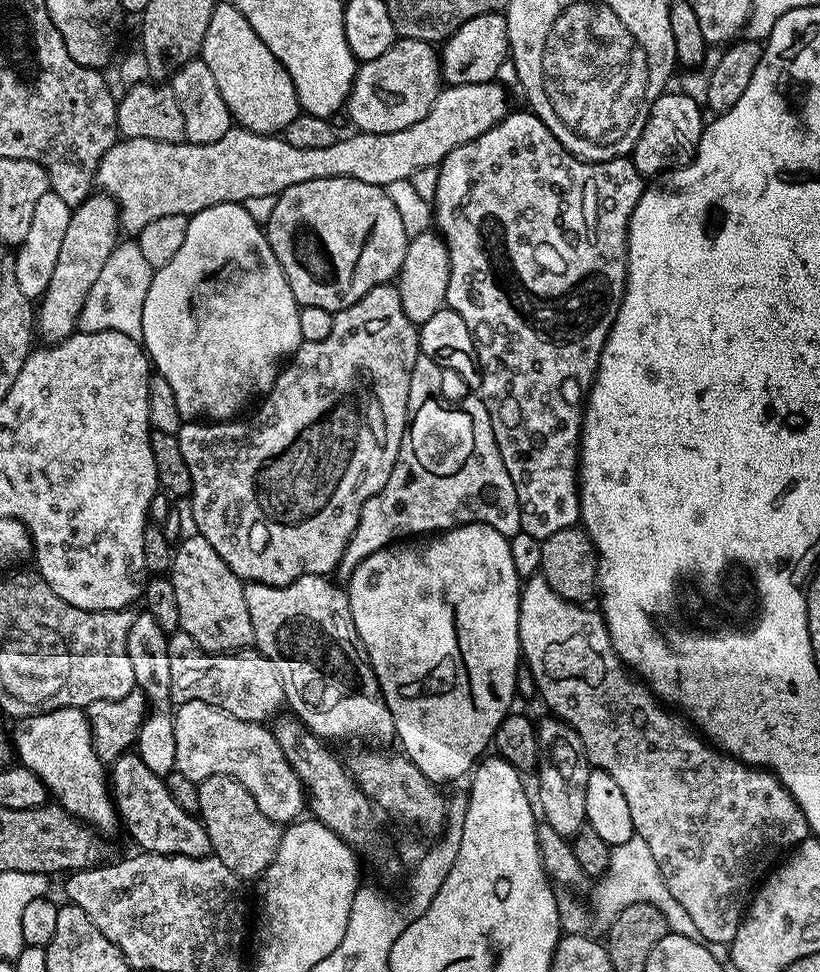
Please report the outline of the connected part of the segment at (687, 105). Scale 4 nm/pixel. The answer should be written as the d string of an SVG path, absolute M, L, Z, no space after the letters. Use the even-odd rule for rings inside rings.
M665 90L654 102L646 126L630 157L640 175L645 178L659 177L677 166L691 164L700 144L700 135L704 133L706 116L700 113L701 101L690 98L683 90L672 91Z

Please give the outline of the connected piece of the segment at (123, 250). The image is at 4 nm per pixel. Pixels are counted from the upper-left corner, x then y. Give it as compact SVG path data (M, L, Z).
M135 242L124 243L117 243L106 266L102 266L102 274L98 274L98 282L90 286L78 328L81 332L114 330L118 334L142 341L142 306L146 302L146 290L150 290L154 269L150 262L146 262L142 250Z

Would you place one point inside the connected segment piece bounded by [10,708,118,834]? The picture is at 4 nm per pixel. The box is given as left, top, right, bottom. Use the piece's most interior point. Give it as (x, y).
(57, 745)

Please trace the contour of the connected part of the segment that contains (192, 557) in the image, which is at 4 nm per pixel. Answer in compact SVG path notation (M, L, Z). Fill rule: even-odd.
M200 535L183 538L175 545L174 551L176 557L170 579L174 594L178 597L179 631L190 634L190 638L194 638L194 642L198 642L198 646L208 652L238 652L247 649L253 643L253 638L250 610L246 610L245 581L236 577L234 570L230 570L230 566L218 558L218 550L214 550L214 546L210 546L210 542L206 542L206 538Z

